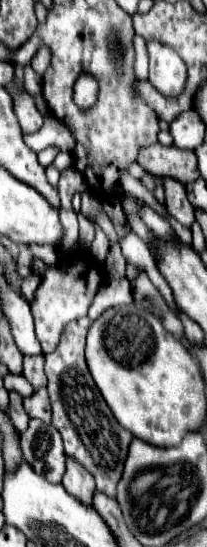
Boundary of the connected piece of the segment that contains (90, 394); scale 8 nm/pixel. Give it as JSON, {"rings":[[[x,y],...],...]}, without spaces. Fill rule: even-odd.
{"rings":[[[80,317],[72,321],[56,347],[54,353],[44,355],[46,359],[46,375],[48,375],[48,393],[52,401],[52,425],[60,431],[64,439],[66,455],[76,457],[96,479],[96,489],[114,497],[116,483],[122,477],[124,461],[128,455],[128,445],[132,435],[114,419],[112,411],[108,409],[106,401],[102,399],[84,357],[86,347],[86,333],[92,325],[90,317]],[[80,409],[96,409],[96,415],[82,413]]]}

